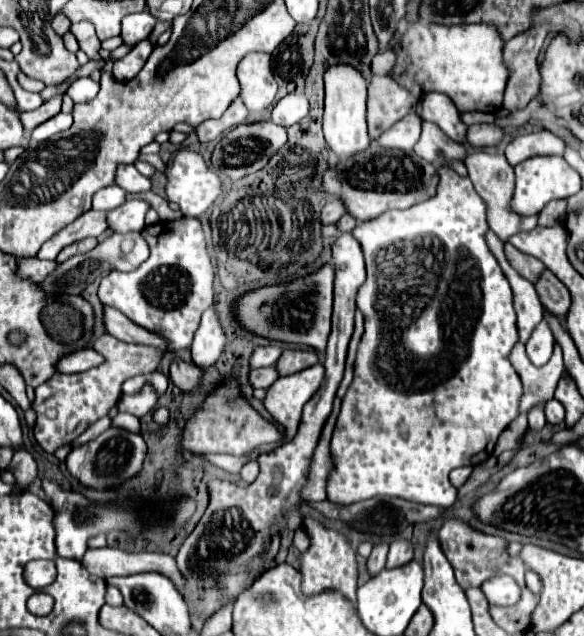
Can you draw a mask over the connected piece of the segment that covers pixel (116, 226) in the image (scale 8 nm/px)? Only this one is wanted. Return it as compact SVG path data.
M127 201L119 205L115 211L107 213L107 225L115 233L127 233L127 231L141 231L143 229L143 219L149 209L147 201Z

